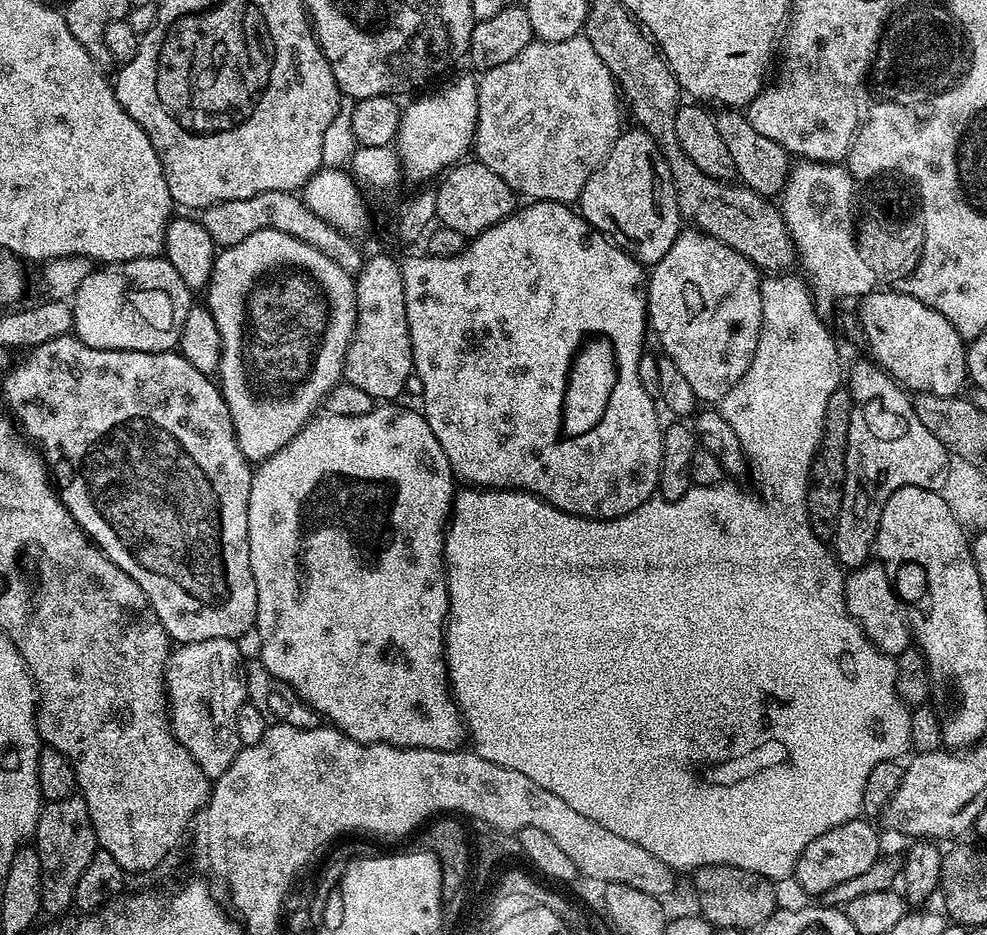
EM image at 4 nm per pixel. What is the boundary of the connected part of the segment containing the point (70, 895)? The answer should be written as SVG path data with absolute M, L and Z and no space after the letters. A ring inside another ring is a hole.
M73 794L61 800L49 800L41 807L34 847L42 862L41 909L47 915L49 912L49 917L63 917L75 905L78 882L98 850L96 831L83 796Z

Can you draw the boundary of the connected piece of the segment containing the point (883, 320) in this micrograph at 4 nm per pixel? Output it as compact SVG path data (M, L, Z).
M873 290L859 301L858 328L868 339L871 359L912 394L954 396L968 380L966 341L938 310L891 290Z

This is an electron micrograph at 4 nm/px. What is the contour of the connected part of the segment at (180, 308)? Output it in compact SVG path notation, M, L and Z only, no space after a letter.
M167 258L128 260L124 264L100 266L86 277L71 297L74 335L86 346L98 350L164 354L167 348L175 349L179 345L182 322L186 322L186 314L194 306L192 296L186 282L182 282L178 270L170 266Z

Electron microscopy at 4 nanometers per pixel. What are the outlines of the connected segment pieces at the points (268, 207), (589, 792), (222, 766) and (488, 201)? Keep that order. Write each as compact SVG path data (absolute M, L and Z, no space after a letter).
M266 190L266 194L254 194L254 198L241 200L220 200L199 213L200 224L210 234L217 249L231 250L250 234L258 234L258 230L278 230L282 234L290 234L290 238L298 238L298 242L306 242L306 246L314 246L314 250L322 250L326 258L330 258L342 270L355 274L364 266L365 253L360 253L357 241L347 234L339 232L330 222L324 221L308 208L306 202L296 192L282 190Z
M768 274L760 281L760 297L762 298L762 326L758 346L754 350L754 358L742 374L739 382L728 391L718 402L718 410L730 426L734 426L734 434L738 434L738 442L742 442L742 450L750 465L750 472L756 475L760 483L760 496L752 492L743 492L739 483L725 482L713 488L698 488L693 486L682 498L666 500L653 498L642 502L638 510L630 510L630 514L616 516L613 520L594 520L582 516L575 516L569 512L558 510L541 496L532 492L522 492L515 488L478 488L475 486L465 487L465 492L457 491L452 502L452 514L448 527L444 533L444 570L448 578L448 622L444 629L444 646L448 662L448 683L452 689L452 695L456 707L464 718L467 735L470 737L471 747L479 756L486 758L486 762L494 762L498 766L506 766L510 770L518 770L518 774L526 774L530 782L538 782L538 786L550 790L550 794L558 794L562 802L585 818L590 818L606 830L611 830L621 838L627 838L629 842L638 842L642 850L650 850L654 858L666 862L673 870L688 868L695 870L707 864L729 864L738 866L742 870L750 870L759 876L765 876L773 882L781 880L783 876L791 876L795 873L798 858L814 838L826 834L826 830L834 830L834 826L842 826L846 822L857 819L862 812L862 790L866 790L866 778L870 778L870 770L878 766L878 762L895 760L903 757L904 751L909 751L912 742L912 713L904 699L900 697L900 691L896 689L896 662L893 657L879 652L868 641L868 635L864 633L860 623L850 614L844 597L845 569L836 559L833 549L823 540L819 540L812 529L813 521L808 514L808 489L814 476L816 457L822 447L822 441L826 431L826 417L828 415L828 403L833 394L838 391L842 384L842 368L840 372L840 352L836 349L836 340L828 333L828 328L823 324L821 313L817 312L815 303L810 295L810 288L803 279L792 278L790 274Z
M226 638L179 645L164 672L172 733L210 778L221 776L241 750L239 743L232 744L236 715L246 704L246 664L240 661L240 646Z
M475 158L447 169L440 182L441 184L436 184L434 188L437 196L435 219L443 227L458 230L465 238L471 238L487 228L494 227L511 216L518 207L517 193L513 192L506 182L502 182L502 178L498 178L498 174L490 170L490 166Z

